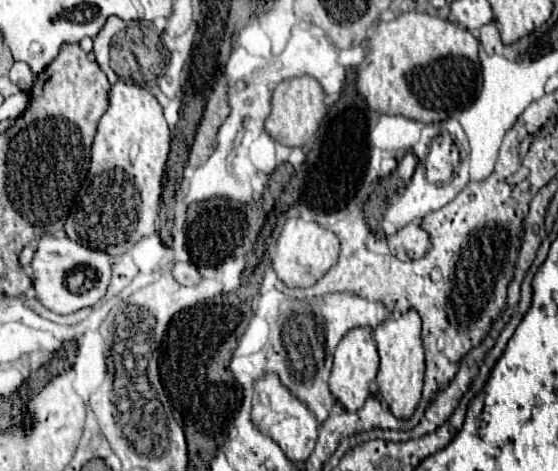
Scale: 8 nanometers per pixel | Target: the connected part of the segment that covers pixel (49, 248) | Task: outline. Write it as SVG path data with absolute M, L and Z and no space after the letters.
M37 238L37 250L31 260L31 278L37 300L55 314L71 314L93 306L105 296L111 280L111 262L105 252L95 252L69 238Z

